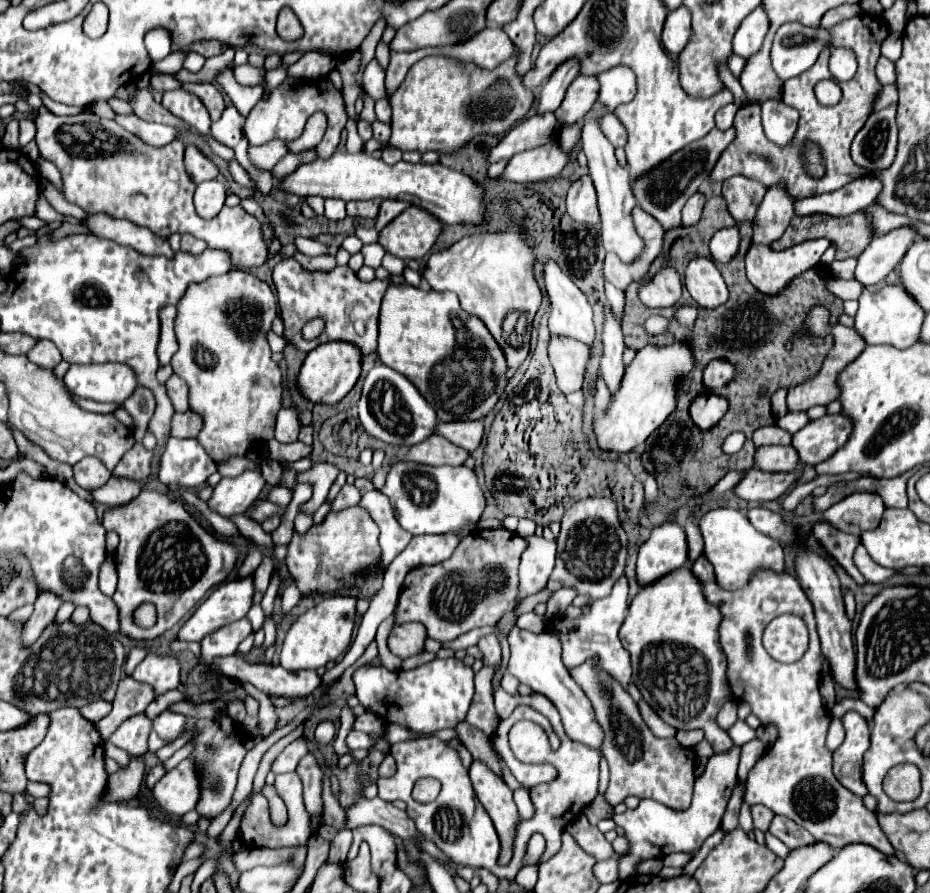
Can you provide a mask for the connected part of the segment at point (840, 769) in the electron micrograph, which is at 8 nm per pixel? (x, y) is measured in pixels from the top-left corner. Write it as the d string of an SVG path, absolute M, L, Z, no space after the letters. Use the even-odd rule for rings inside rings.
M850 710L844 714L842 724L846 730L846 738L842 746L834 752L834 776L856 796L866 796L868 790L862 782L862 756L870 748L868 720Z

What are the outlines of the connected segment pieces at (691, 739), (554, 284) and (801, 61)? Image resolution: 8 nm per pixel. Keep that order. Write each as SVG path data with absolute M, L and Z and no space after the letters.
M678 730L676 732L676 740L682 744L682 746L696 746L700 740L704 738L704 732L702 730Z
M556 262L546 264L546 292L550 296L550 318L548 318L548 328L550 334L554 336L566 336L574 338L578 342L584 342L586 346L592 346L594 342L594 322L592 322L592 306L588 304L586 296L578 290L578 286L556 266Z
M800 22L784 24L774 36L770 52L774 72L782 80L802 74L814 66L816 58L828 42L828 36L830 34L824 28L808 28Z

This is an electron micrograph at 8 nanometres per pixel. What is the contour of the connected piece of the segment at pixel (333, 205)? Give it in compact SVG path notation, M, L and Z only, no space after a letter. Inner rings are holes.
M328 198L326 200L326 212L324 212L324 216L332 218L332 220L346 218L346 202L338 200L338 198Z

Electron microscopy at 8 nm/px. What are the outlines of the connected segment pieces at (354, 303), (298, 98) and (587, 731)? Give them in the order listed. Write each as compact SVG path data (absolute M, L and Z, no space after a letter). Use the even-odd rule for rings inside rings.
M294 258L280 260L274 268L272 278L280 300L280 314L284 320L284 338L290 340L302 352L310 352L318 344L324 344L330 340L352 342L362 350L362 354L370 354L372 350L376 350L380 300L388 286L404 284L404 276L390 276L390 280L374 279L370 282L360 282L348 266L336 266L328 272L324 270L310 272L302 268ZM314 318L324 320L324 330L318 338L304 340L302 328Z
M284 82L280 84L276 90L270 92L270 96L264 100L260 100L250 114L246 116L246 124L244 124L244 136L248 138L248 142L252 146L260 146L266 144L274 138L280 140L296 140L302 136L302 130L308 122L308 118L316 112L322 110L328 116L328 130L322 138L322 148L320 154L324 156L332 156L332 152L338 148L340 144L340 132L345 128L347 122L347 114L345 111L342 95L334 86L330 88L322 88L320 90L320 82Z
M514 626L508 634L508 644L510 644L508 672L512 676L516 676L522 684L530 686L534 692L540 692L548 700L552 700L552 704L558 708L558 712L562 716L562 724L566 728L566 734L572 740L600 750L602 736L604 736L602 728L598 726L598 722L594 718L592 704L588 704L588 698L584 696L582 688L570 678L570 674L566 672L566 668L562 664L562 644L560 644L558 636L554 636L552 632L534 634L534 632L528 632L528 630Z

